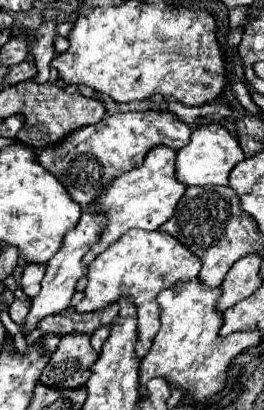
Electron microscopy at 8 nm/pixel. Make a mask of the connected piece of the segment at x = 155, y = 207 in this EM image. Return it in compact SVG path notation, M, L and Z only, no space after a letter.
M154 147L138 169L132 169L132 171L120 175L118 179L114 179L114 183L100 197L96 197L90 205L82 207L82 213L106 215L106 219L108 219L104 231L100 233L100 239L84 255L84 265L90 265L106 247L110 247L114 241L118 241L126 231L130 231L134 227L154 231L172 217L176 203L180 201L180 197L186 191L186 187L174 177L174 167L176 167L174 161L176 161L176 151L172 151L168 147Z

